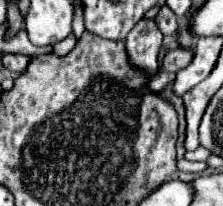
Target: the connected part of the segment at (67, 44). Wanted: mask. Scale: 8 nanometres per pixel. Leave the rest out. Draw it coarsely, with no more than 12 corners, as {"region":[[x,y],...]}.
{"region":[[73,33],[53,45],[55,55],[67,55],[75,47]]}

